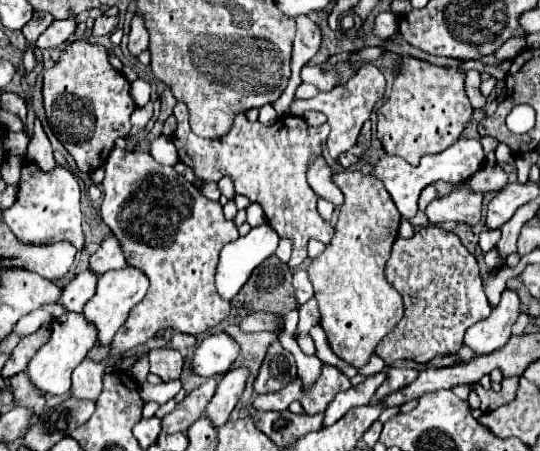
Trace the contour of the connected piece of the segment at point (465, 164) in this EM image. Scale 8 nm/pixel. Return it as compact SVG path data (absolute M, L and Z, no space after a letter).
M460 136L450 148L438 152L438 154L428 154L422 156L420 164L414 168L410 166L406 160L400 160L396 156L380 156L374 166L372 166L372 176L378 178L384 188L388 190L390 198L394 200L398 212L402 218L410 220L416 216L416 206L418 206L418 196L422 192L422 188L426 188L432 182L448 182L448 184L460 184L464 180L468 180L472 174L476 174L480 168L484 166L484 150L482 144L478 140Z

